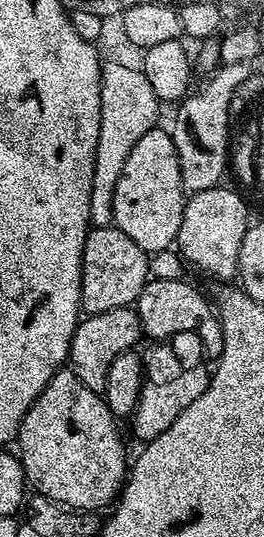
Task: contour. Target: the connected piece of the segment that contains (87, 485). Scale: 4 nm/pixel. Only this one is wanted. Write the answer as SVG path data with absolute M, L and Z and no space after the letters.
M59 369L18 428L16 453L29 488L67 509L102 511L106 504L109 506L121 493L128 472L128 457L126 461L117 424L101 393L84 387L73 369Z

